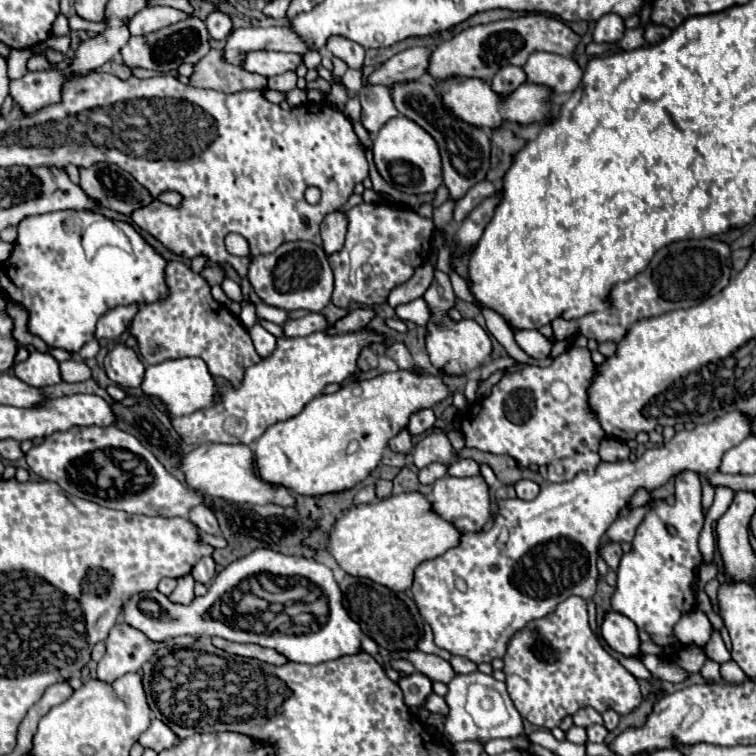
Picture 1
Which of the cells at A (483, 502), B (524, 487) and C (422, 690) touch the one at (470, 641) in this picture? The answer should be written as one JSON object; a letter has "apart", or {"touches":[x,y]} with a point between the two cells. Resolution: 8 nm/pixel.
{"A":{"touches":[471,532]},"B":{"touches":[530,499]},"C":"apart"}

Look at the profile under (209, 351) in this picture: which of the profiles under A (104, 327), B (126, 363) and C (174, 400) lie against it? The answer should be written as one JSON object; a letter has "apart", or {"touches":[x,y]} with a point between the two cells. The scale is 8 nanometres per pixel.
{"A":{"touches":[133,317]},"B":{"touches":[140,358]},"C":{"touches":[184,358]}}

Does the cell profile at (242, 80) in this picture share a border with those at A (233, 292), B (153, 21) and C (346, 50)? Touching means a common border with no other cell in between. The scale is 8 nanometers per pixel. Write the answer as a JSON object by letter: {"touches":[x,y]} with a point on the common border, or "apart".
{"A":"apart","B":"apart","C":"apart"}

